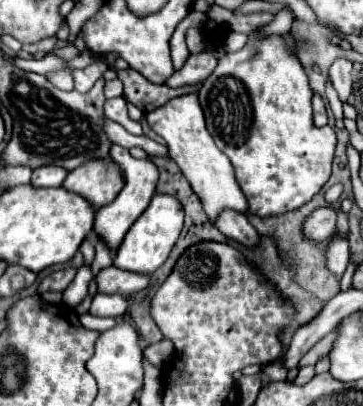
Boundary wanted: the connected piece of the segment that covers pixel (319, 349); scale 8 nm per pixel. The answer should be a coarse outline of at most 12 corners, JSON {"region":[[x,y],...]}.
{"region":[[336,329],[322,338],[298,363],[314,365],[328,354],[336,340]]}

